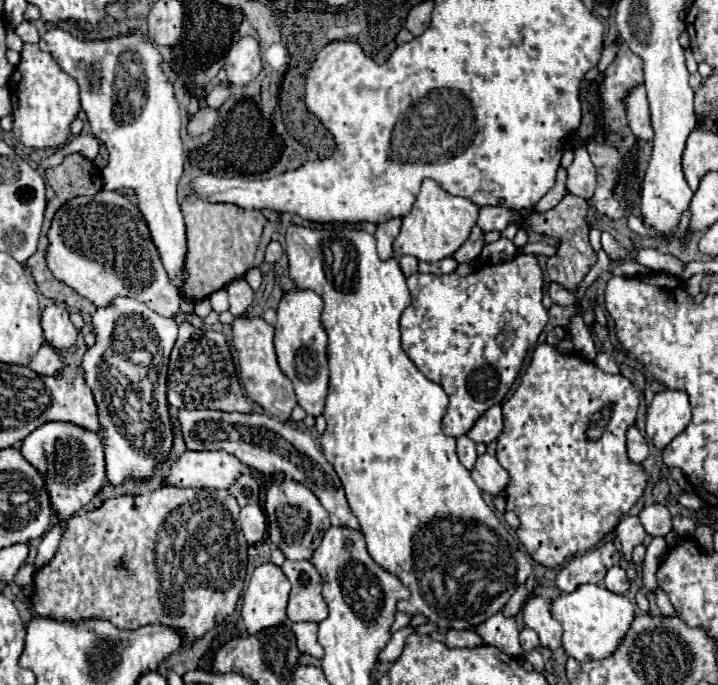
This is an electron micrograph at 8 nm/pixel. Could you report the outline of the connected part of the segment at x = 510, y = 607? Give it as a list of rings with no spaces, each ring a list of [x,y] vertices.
[[[520,585],[520,587],[516,589],[516,593],[512,595],[512,599],[508,601],[508,605],[502,609],[502,613],[508,617],[516,616],[516,613],[521,610],[526,600],[526,595],[528,595],[526,585]]]

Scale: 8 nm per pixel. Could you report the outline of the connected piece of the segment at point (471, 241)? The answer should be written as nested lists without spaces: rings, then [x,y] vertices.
[[[476,225],[476,227],[472,229],[470,237],[466,239],[466,243],[454,253],[454,259],[456,259],[458,263],[470,263],[470,261],[474,261],[474,259],[480,255],[482,247],[484,247],[484,231]]]

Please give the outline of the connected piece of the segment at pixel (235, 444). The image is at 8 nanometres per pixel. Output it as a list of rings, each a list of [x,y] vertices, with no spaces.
[[[180,409],[178,411],[180,431],[186,443],[186,449],[190,451],[216,451],[224,449],[226,453],[238,457],[244,465],[264,473],[284,473],[290,479],[296,479],[304,483],[316,497],[322,501],[326,511],[330,513],[334,527],[350,527],[360,531],[360,523],[354,517],[352,509],[346,503],[344,487],[332,469],[332,465],[324,459],[322,451],[316,447],[314,439],[306,433],[300,433],[298,429],[292,429],[290,425],[280,423],[274,417],[252,413],[224,413],[224,411],[210,411],[210,409]]]

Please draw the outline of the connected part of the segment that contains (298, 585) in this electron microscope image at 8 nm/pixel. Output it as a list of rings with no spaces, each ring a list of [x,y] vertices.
[[[284,561],[284,575],[288,577],[292,591],[288,601],[290,621],[320,623],[328,617],[328,607],[322,599],[322,579],[310,561]]]

